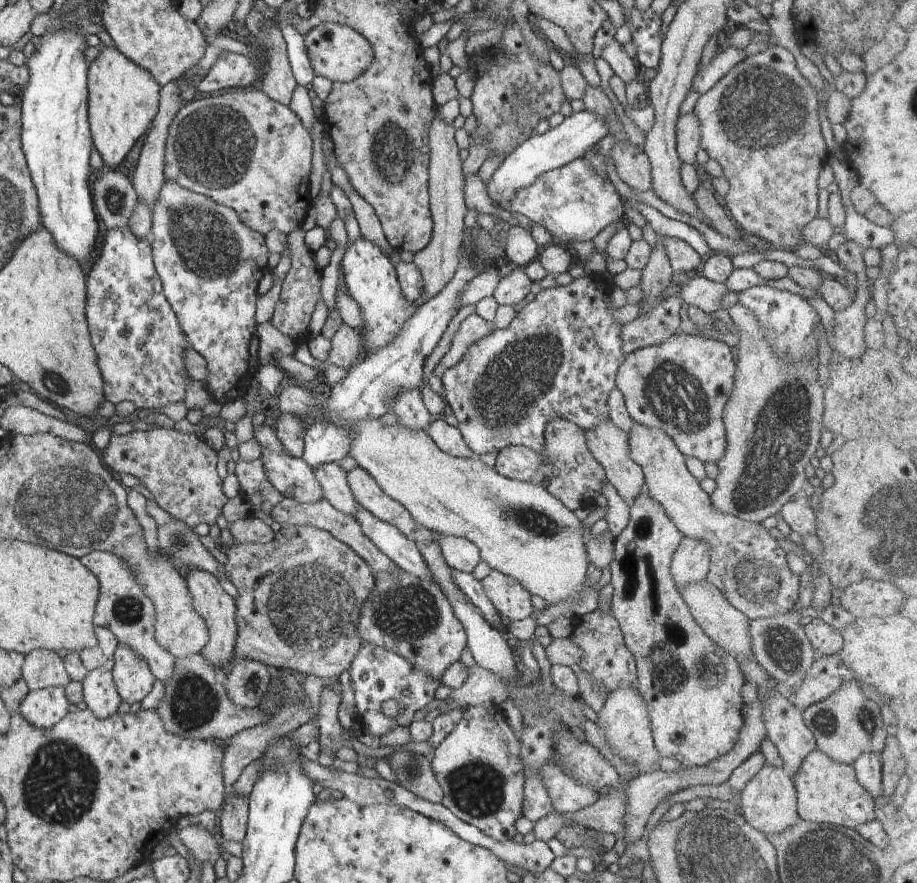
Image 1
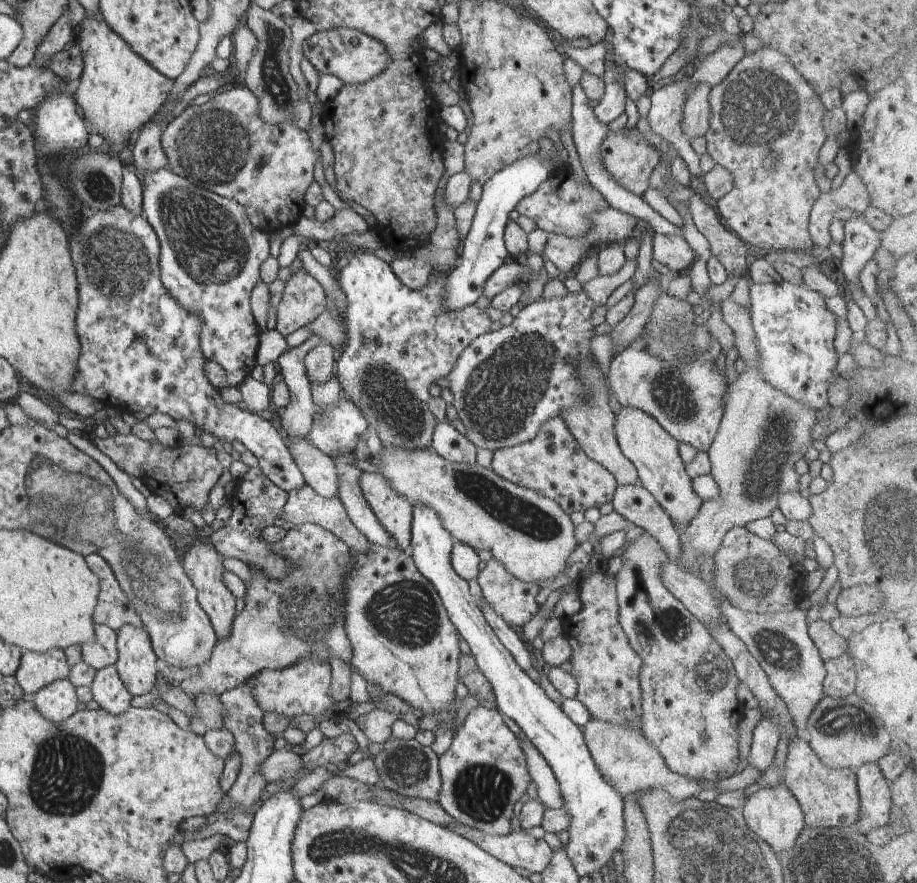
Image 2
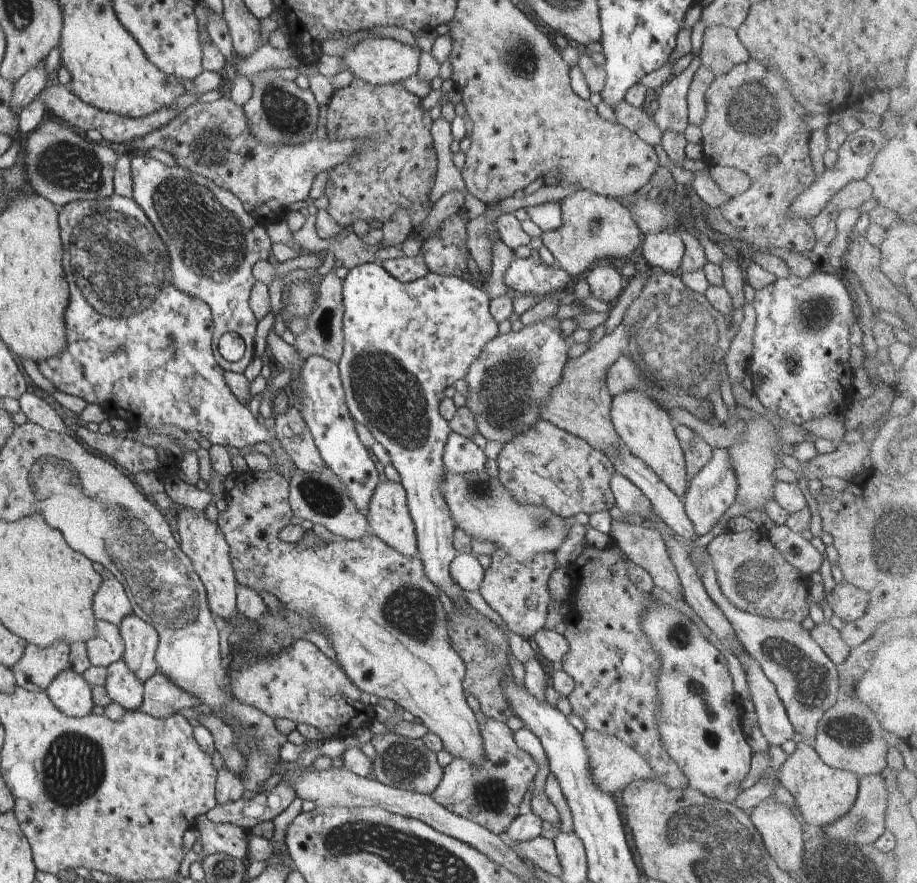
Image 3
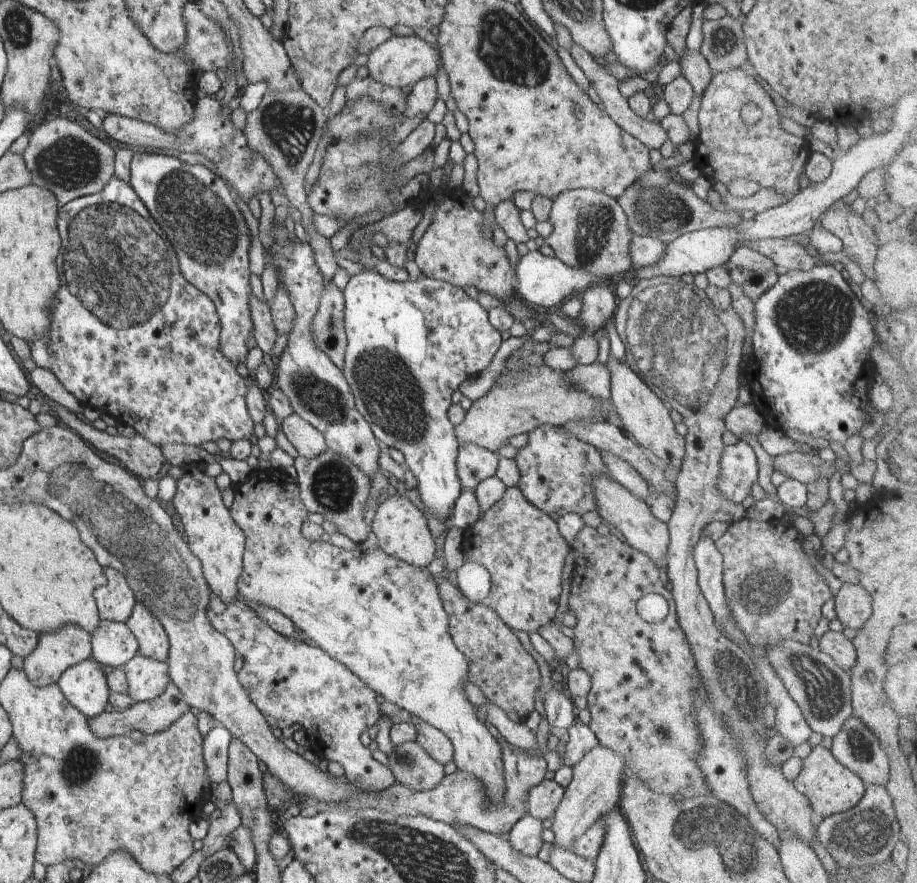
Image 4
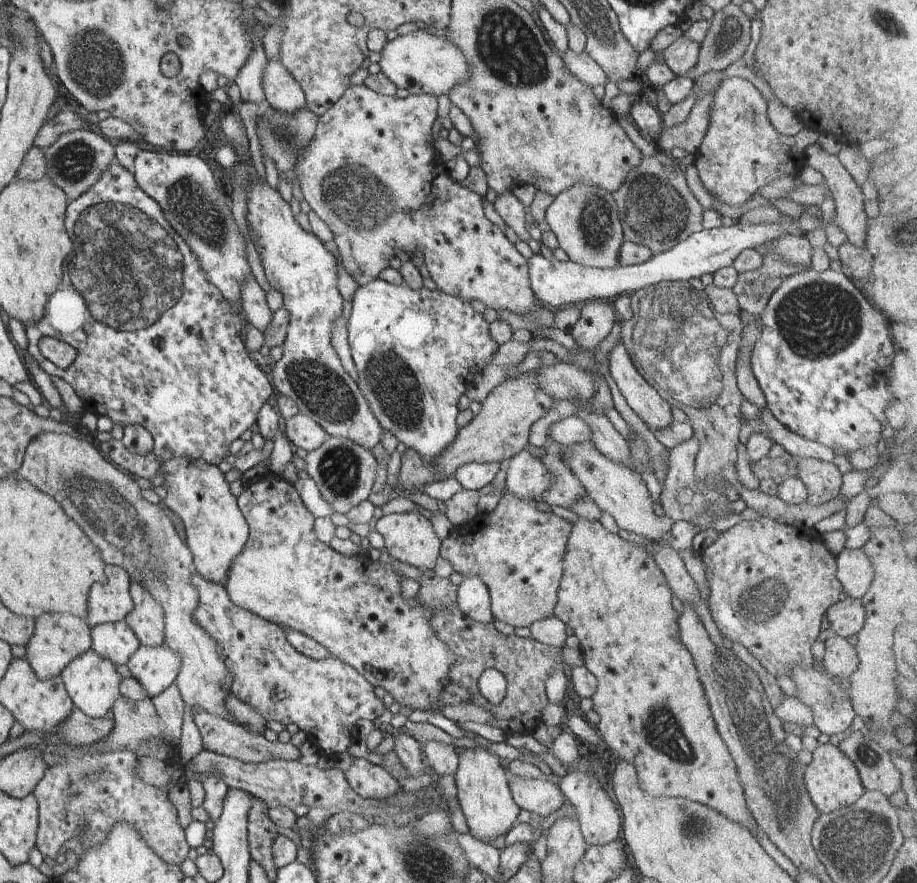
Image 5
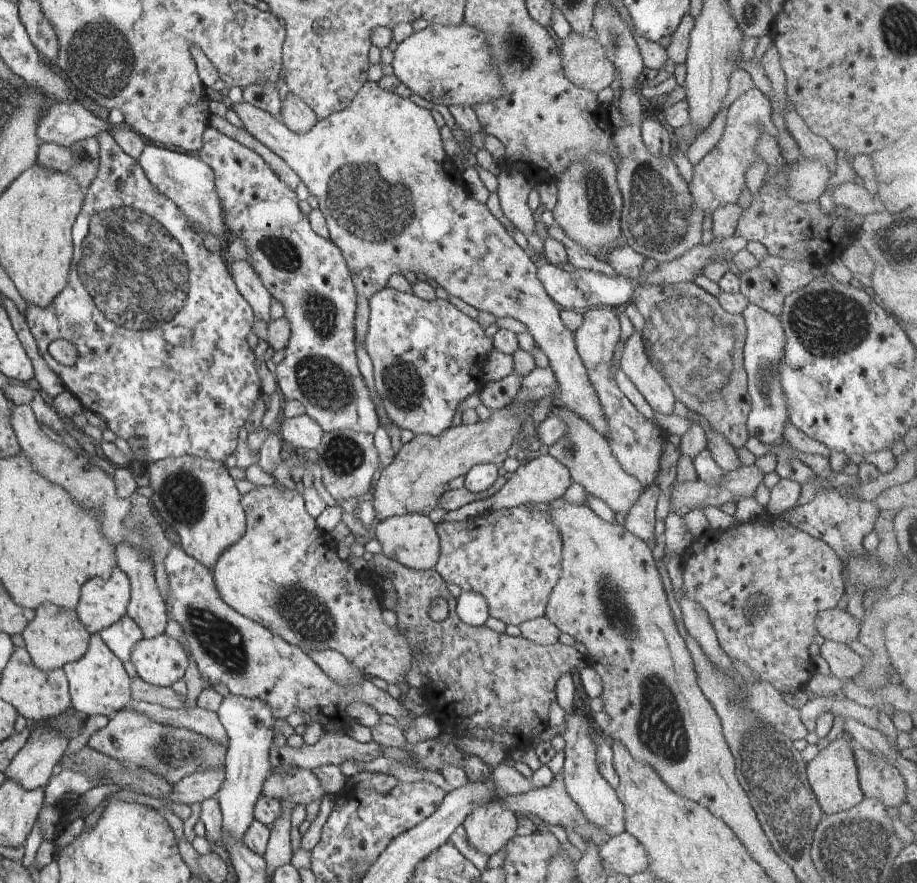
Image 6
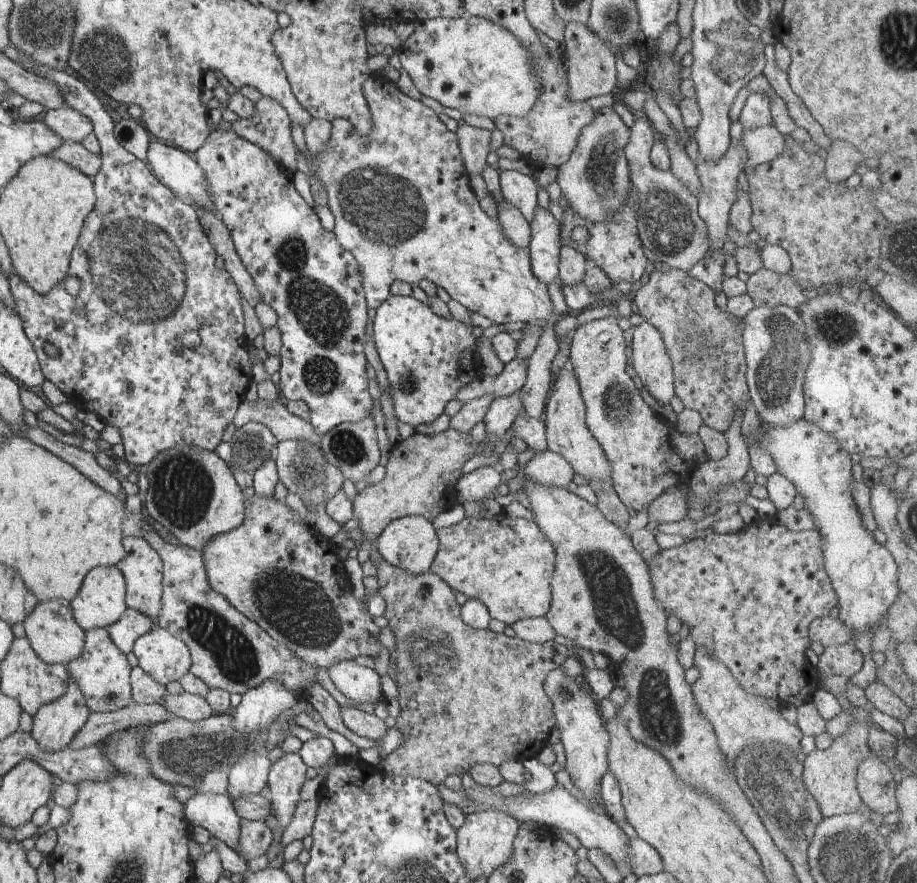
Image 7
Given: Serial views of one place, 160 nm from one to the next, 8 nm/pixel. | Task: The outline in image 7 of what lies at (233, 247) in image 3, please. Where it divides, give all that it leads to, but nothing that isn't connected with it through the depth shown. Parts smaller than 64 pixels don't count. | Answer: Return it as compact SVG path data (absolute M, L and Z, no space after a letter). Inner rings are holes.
M157 140L148 144L146 162L155 178L195 210L215 210L208 200L203 171L190 153Z

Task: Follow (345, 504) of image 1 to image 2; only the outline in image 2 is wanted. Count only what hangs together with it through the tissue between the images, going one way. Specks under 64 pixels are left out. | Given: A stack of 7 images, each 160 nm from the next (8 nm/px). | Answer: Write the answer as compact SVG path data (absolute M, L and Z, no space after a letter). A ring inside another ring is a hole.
M279 427L278 430L295 466L303 475L304 484L310 486L322 497L336 496L338 480L336 468L331 458L316 449L307 440L307 436L289 438L283 427Z

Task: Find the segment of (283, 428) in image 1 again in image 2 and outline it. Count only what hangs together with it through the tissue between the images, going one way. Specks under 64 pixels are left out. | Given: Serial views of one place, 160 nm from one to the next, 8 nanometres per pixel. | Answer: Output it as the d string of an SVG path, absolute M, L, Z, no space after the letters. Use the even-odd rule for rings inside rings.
M308 338L299 346L284 350L276 360L281 378L290 394L290 401L284 408L280 420L289 438L307 436L315 418L317 408L311 401L310 382L303 361L305 355L318 343L317 338Z

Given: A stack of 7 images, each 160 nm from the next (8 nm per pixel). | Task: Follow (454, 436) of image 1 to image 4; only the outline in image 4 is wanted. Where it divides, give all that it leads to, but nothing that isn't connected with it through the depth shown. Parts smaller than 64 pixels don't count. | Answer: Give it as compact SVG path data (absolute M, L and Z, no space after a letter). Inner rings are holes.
M468 444L458 447L456 475L463 490L473 491L486 478L495 474L499 456L479 445Z

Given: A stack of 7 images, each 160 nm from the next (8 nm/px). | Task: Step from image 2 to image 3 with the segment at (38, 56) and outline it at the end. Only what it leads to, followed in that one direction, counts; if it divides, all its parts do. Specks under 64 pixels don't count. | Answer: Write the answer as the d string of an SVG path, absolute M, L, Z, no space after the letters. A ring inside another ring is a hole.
M44 62L40 66L41 68L39 69L31 69L30 71L23 73L22 76L12 84L14 89L10 96L9 106L17 116L17 120L20 112L34 99L41 89L44 89L47 86L48 76L44 71Z

